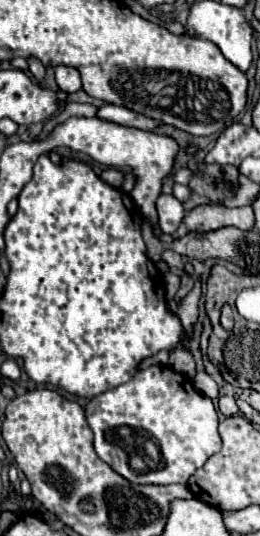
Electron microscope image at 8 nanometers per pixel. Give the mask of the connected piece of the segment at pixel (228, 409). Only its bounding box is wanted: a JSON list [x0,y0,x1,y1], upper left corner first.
[218,395,238,417]

